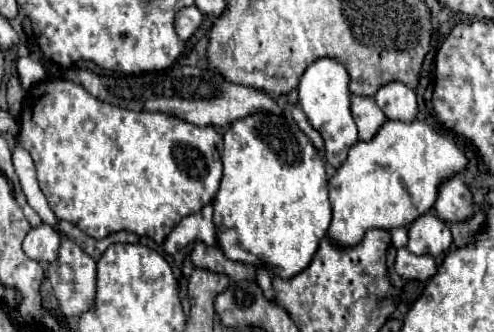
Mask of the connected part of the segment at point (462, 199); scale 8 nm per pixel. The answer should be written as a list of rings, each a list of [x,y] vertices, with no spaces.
[[[450,176],[440,184],[434,208],[442,220],[462,222],[472,216],[472,194],[458,176]]]

